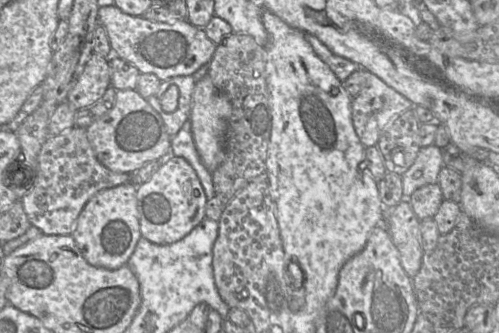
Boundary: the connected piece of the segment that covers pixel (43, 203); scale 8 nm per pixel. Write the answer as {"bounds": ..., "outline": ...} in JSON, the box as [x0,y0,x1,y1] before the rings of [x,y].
{"bounds":[22,127,130,235],"outline":[[[73,127],[57,136],[49,136],[44,142],[38,157],[38,172],[33,187],[22,198],[24,211],[32,226],[47,235],[71,235],[85,204],[99,191],[130,181],[130,174],[113,172],[97,159],[88,140],[86,128]]]}

